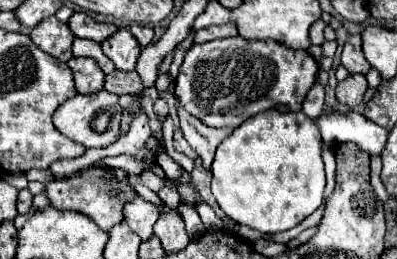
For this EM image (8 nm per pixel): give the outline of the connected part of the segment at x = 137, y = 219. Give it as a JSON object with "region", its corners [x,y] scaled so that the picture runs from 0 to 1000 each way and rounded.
{"region":[[[355,757],[315,788],[315,857],[330,873],[330,888],[340,888],[355,911],[355,927],[370,927],[385,911],[385,865],[398,842],[395,803],[380,780],[360,772]]]}

